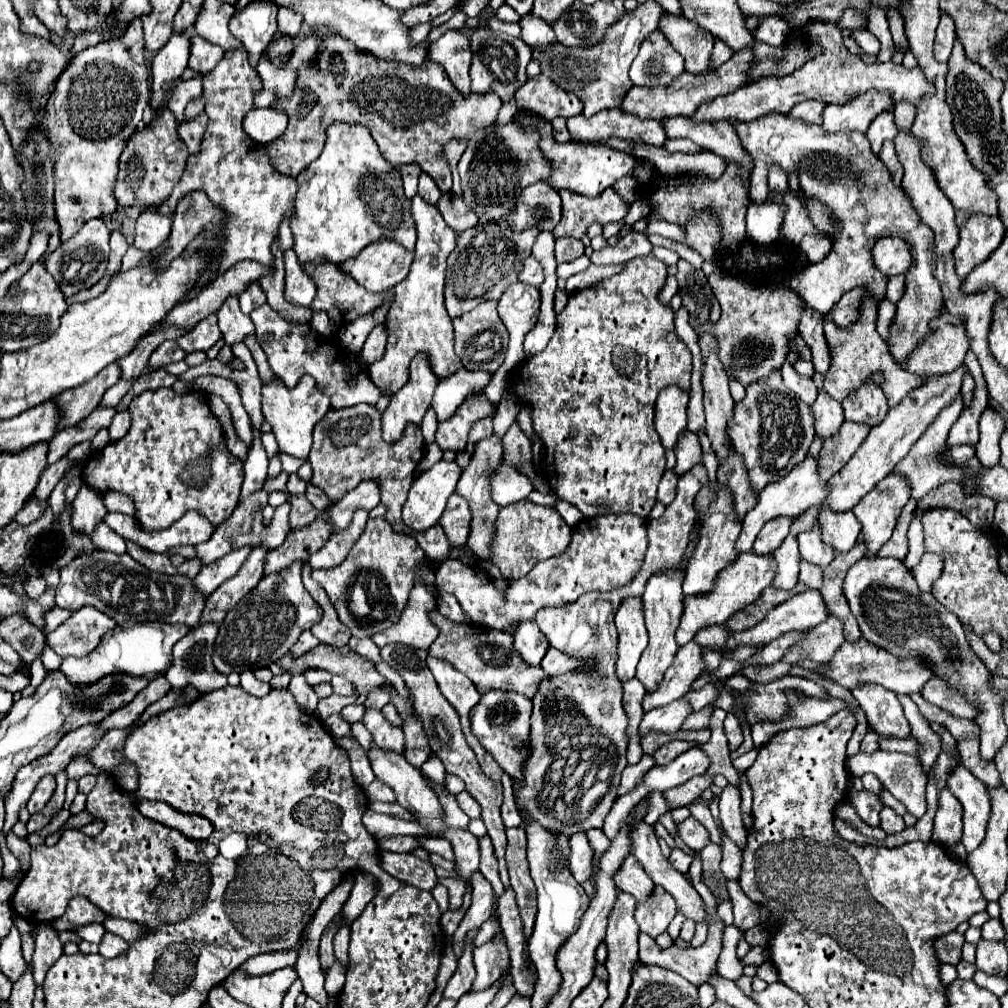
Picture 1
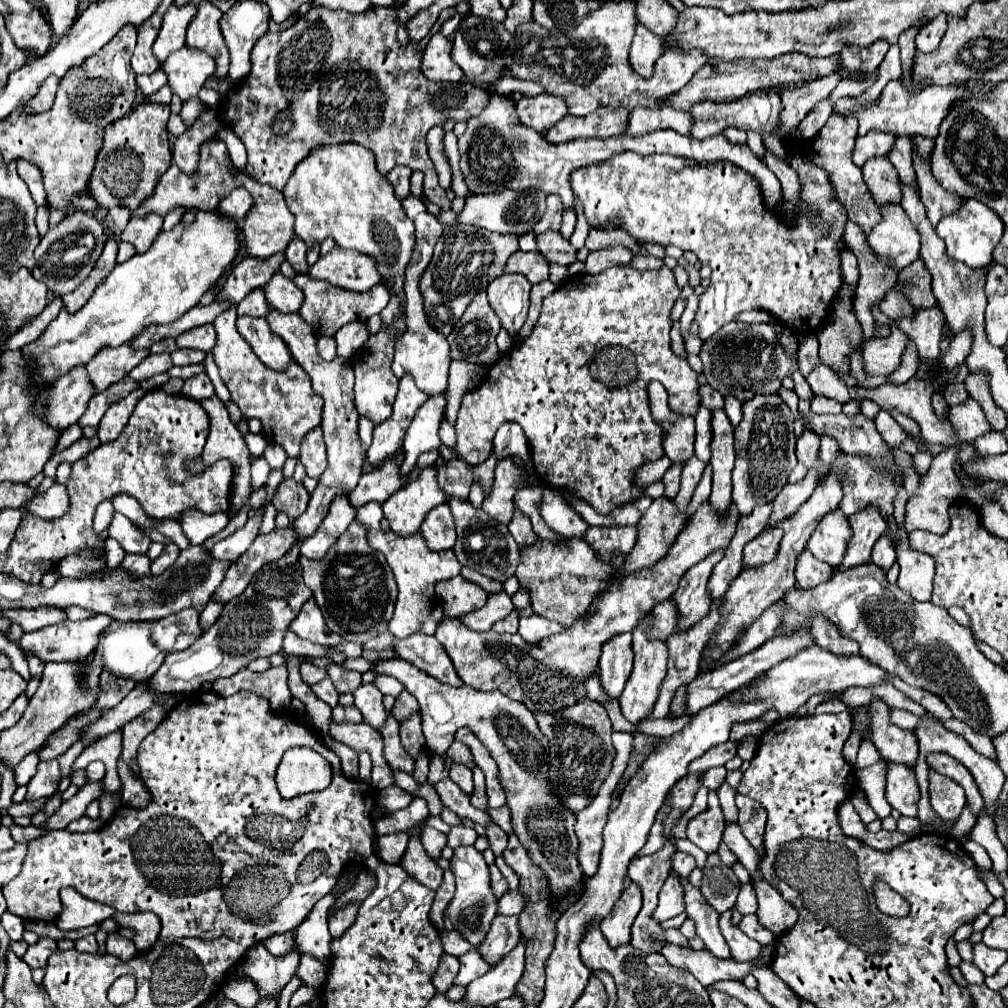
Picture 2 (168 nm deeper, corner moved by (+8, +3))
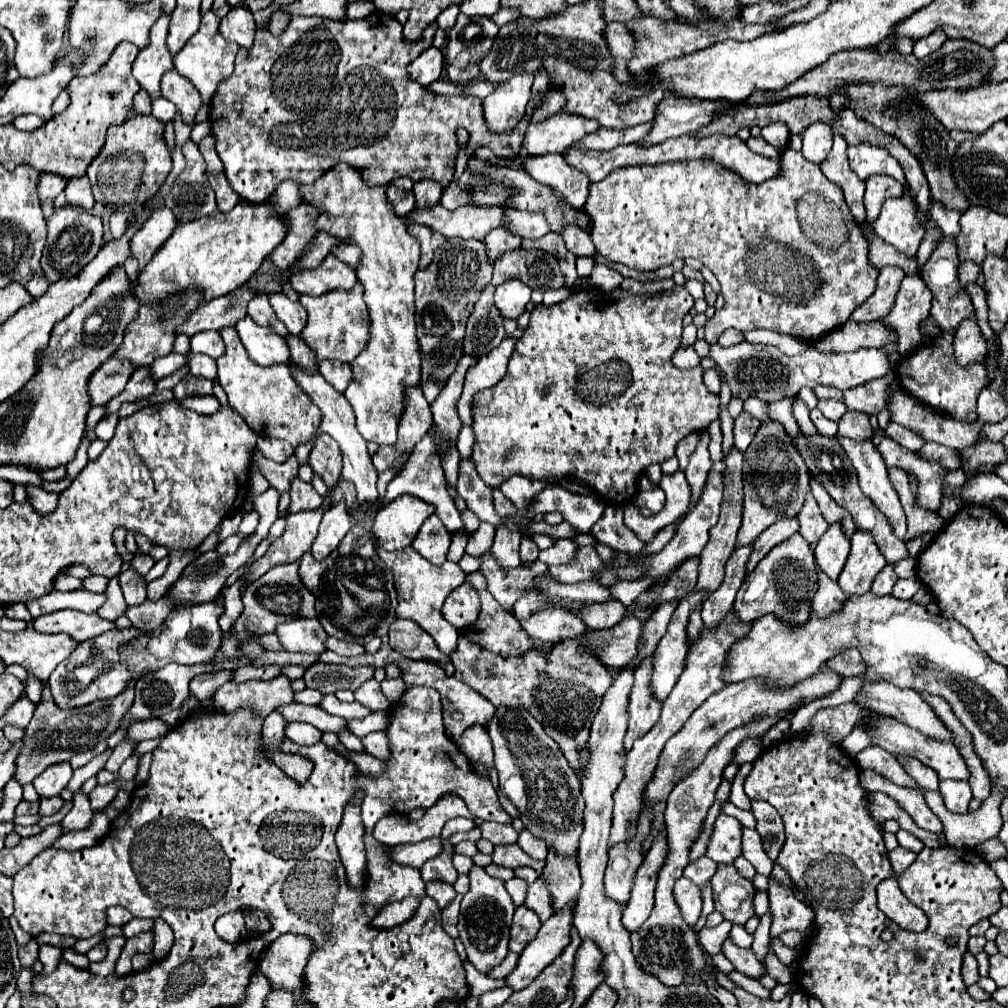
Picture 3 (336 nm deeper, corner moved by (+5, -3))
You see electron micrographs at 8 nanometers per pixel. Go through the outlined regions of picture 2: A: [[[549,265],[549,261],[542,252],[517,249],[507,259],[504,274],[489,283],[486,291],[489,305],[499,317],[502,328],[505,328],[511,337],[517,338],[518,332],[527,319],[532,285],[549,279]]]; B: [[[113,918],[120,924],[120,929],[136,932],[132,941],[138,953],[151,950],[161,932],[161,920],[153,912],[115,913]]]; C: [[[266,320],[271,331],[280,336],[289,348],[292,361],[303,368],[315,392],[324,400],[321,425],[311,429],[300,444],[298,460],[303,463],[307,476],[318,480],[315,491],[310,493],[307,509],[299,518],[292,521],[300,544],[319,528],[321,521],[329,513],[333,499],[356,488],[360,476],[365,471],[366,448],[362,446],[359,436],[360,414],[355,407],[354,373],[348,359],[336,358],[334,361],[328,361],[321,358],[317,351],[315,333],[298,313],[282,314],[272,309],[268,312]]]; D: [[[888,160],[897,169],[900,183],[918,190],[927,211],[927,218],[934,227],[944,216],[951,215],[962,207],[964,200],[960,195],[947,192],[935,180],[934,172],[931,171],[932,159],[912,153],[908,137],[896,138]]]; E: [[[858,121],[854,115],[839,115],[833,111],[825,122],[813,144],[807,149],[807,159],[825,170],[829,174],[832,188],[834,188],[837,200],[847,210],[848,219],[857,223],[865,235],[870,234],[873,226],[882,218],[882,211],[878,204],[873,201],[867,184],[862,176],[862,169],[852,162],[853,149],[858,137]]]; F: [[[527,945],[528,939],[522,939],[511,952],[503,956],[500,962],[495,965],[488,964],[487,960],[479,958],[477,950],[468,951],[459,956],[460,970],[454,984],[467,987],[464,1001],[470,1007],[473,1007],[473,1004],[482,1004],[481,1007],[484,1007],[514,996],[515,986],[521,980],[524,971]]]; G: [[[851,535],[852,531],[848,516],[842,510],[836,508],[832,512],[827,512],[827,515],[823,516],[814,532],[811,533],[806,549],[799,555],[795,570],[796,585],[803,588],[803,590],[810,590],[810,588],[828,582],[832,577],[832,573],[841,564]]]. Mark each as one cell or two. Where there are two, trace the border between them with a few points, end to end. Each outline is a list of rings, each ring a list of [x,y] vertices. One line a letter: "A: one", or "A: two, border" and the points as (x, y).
A: two, border (504, 272), (521, 273), (532, 284)
B: one
C: two, border (320, 425), (327, 455), (327, 464), (318, 480)
D: two, border (913, 154), (911, 156), (911, 166), (915, 173), (915, 183), (918, 189)
E: one
F: two, border (492, 965), (484, 974), (476, 977), (466, 986)
G: two, border (805, 549), (808, 549), (817, 558), (825, 561), (835, 569)

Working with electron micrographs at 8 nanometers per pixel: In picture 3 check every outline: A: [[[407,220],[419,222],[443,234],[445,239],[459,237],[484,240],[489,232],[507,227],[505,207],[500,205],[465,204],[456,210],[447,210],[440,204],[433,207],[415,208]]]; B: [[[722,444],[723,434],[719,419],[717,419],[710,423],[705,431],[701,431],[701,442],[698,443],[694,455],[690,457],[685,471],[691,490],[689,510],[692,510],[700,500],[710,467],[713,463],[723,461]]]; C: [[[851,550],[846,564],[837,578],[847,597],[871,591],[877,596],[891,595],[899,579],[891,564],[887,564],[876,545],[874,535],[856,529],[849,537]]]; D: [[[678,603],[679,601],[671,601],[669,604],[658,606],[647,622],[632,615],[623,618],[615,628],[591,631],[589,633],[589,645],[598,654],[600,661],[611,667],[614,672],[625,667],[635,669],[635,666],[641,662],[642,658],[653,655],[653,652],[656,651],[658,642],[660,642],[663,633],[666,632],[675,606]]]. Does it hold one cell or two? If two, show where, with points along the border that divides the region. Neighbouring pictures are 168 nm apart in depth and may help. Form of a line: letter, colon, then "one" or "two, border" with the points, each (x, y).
A: one
B: two, border (706, 430), (706, 450), (712, 463)
C: two, border (886, 563), (873, 577), (871, 590)
D: two, border (647, 622), (644, 625), (640, 650), (636, 658), (627, 666)

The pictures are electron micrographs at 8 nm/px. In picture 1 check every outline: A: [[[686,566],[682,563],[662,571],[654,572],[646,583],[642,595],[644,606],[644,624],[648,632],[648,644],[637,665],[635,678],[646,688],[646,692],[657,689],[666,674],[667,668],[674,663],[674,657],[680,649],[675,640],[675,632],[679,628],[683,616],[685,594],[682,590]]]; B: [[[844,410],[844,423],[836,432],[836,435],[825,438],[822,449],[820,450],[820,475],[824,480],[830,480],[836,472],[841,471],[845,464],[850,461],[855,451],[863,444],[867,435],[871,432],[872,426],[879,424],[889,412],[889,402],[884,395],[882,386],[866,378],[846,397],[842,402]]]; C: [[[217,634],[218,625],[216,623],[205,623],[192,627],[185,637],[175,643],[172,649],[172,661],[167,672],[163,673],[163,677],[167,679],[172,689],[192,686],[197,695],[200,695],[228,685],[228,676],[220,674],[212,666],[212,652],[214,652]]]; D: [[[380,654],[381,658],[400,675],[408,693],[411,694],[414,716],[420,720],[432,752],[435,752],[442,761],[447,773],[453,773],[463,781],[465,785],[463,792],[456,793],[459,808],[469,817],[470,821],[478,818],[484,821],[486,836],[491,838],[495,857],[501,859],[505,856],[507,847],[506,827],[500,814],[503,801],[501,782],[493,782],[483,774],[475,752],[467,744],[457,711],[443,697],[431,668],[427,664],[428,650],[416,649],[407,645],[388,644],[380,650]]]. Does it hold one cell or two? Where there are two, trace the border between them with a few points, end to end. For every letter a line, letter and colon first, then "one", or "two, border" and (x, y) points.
A: one
B: two, border (845, 420), (865, 422), (871, 426)
C: one
D: two, border (463, 790), (480, 807), (480, 817)

